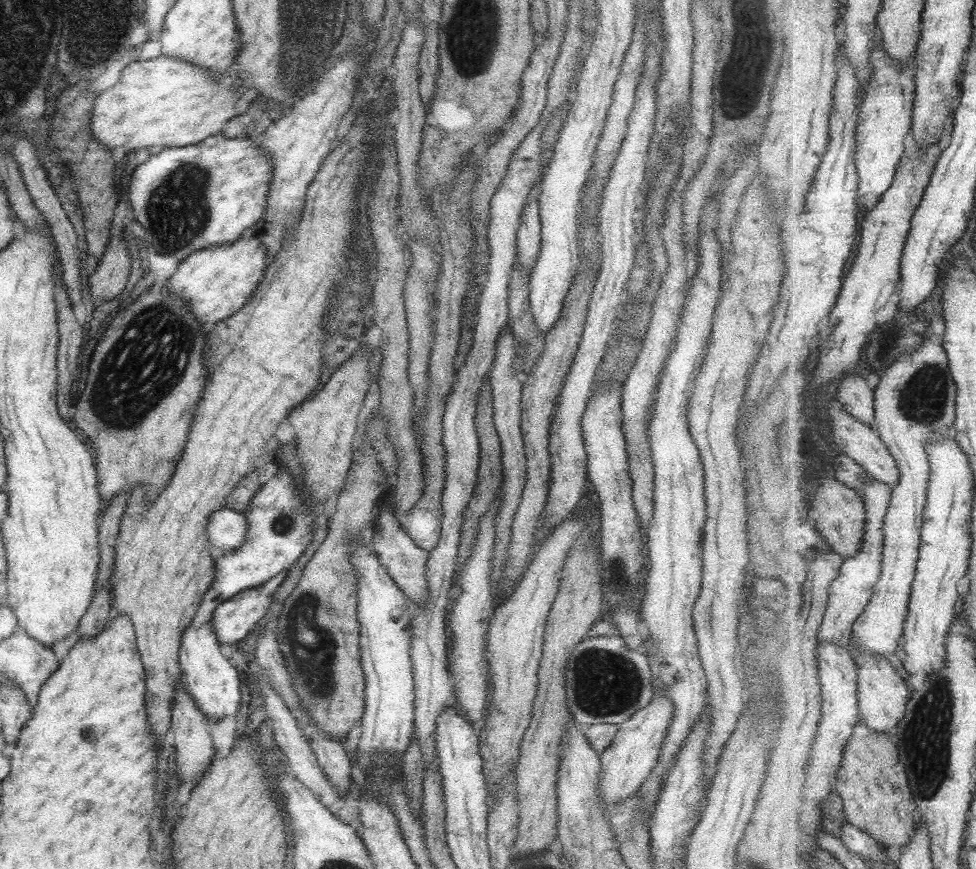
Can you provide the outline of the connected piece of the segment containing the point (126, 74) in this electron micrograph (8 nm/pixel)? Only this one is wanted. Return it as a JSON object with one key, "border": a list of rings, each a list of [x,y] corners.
{"border":[[[170,56],[131,61],[121,69],[115,84],[94,96],[89,119],[90,136],[105,148],[117,150],[197,144],[218,134],[225,122],[237,115],[233,105],[241,94],[236,92],[235,82],[219,89],[220,82],[214,80],[206,68]]]}

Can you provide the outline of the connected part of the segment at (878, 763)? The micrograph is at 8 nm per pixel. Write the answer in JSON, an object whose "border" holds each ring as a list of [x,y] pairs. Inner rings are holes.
{"border":[[[861,718],[843,751],[833,788],[841,795],[848,823],[868,832],[885,848],[903,848],[916,831],[919,817],[911,794],[906,766],[901,762],[897,744],[890,734],[877,734]]]}

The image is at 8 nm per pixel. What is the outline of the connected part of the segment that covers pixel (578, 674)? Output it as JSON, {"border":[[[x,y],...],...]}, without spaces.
{"border":[[[619,635],[583,638],[565,664],[565,701],[572,720],[584,726],[584,736],[599,756],[618,728],[633,713],[649,705],[652,687],[649,661],[641,651],[627,650]]]}

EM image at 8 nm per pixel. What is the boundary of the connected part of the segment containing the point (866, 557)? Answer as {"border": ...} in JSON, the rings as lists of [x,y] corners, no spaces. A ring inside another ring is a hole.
{"border":[[[871,478],[864,484],[862,495],[866,502],[866,525],[863,546],[858,555],[844,559],[839,576],[831,583],[828,607],[818,634],[818,646],[825,641],[849,647],[852,642],[853,627],[857,619],[865,612],[874,593],[874,586],[882,573],[884,555],[884,526],[892,499],[891,485],[877,478]]]}

